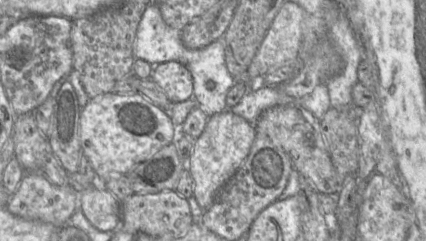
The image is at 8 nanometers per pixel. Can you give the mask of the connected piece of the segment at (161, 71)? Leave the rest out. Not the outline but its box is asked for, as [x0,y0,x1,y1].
[151,61,193,103]

